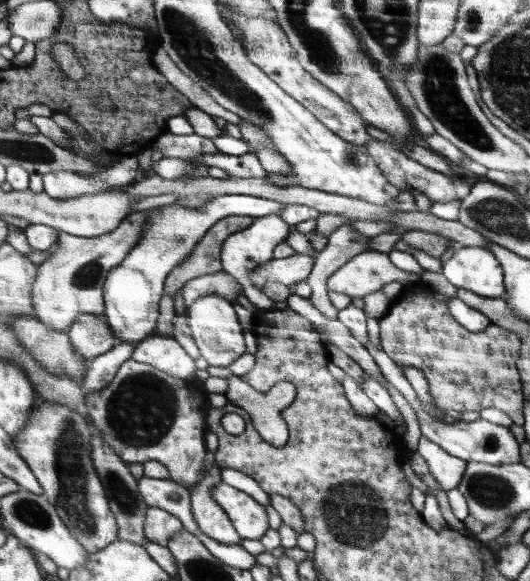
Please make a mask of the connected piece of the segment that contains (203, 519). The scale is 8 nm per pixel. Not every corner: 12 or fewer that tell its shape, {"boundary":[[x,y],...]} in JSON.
{"boundary":[[214,465],[194,487],[192,510],[202,533],[222,543],[242,540],[213,497]]}

